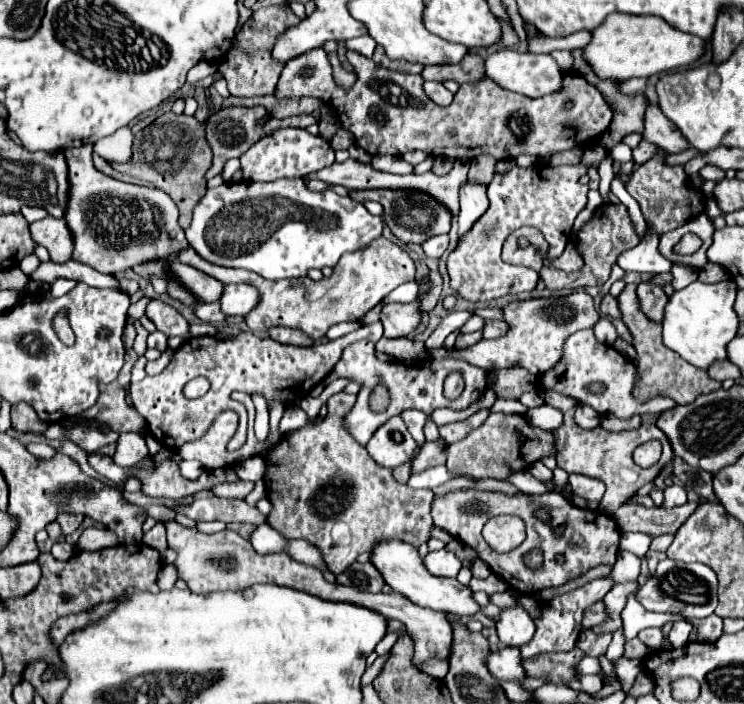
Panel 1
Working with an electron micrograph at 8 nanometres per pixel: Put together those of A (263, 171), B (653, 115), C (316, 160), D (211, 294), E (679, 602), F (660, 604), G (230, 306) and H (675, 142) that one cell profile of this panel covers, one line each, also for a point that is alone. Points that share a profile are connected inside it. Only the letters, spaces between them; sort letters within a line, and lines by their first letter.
A C
B H
D
E F
G

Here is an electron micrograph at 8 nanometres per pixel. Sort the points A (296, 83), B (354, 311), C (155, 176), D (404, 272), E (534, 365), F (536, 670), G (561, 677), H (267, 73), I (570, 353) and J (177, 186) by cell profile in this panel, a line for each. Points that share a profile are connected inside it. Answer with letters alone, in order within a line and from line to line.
A
B D
C J
E
F G
H
I

